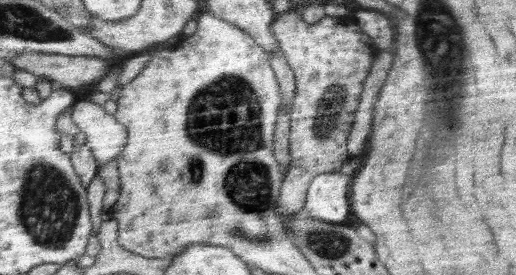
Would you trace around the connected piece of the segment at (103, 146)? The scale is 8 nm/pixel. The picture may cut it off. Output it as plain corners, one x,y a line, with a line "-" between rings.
80,98
74,105
73,119
87,135
87,144
94,151
99,167
115,160
127,141
127,130
113,114
107,114
104,106

